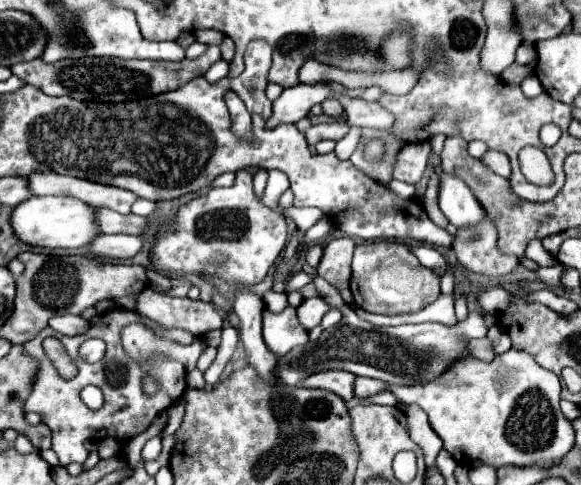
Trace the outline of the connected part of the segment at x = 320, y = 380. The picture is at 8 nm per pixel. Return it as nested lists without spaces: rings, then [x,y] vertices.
[[[328,370],[328,372],[320,372],[320,374],[312,374],[306,380],[302,380],[304,388],[320,388],[320,390],[328,390],[338,394],[342,400],[350,400],[352,394],[352,382],[354,382],[354,374],[348,374],[344,370]]]

